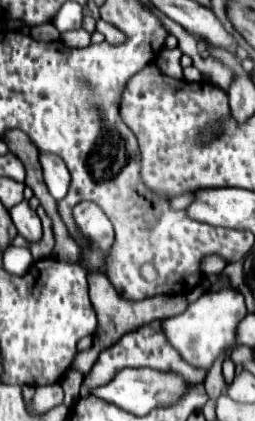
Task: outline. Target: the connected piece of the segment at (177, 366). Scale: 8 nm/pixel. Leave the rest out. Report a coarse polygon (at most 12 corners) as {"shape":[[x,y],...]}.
{"shape":[[160,321],[104,349],[84,379],[84,397],[124,367],[172,371],[202,383],[166,341]]}

